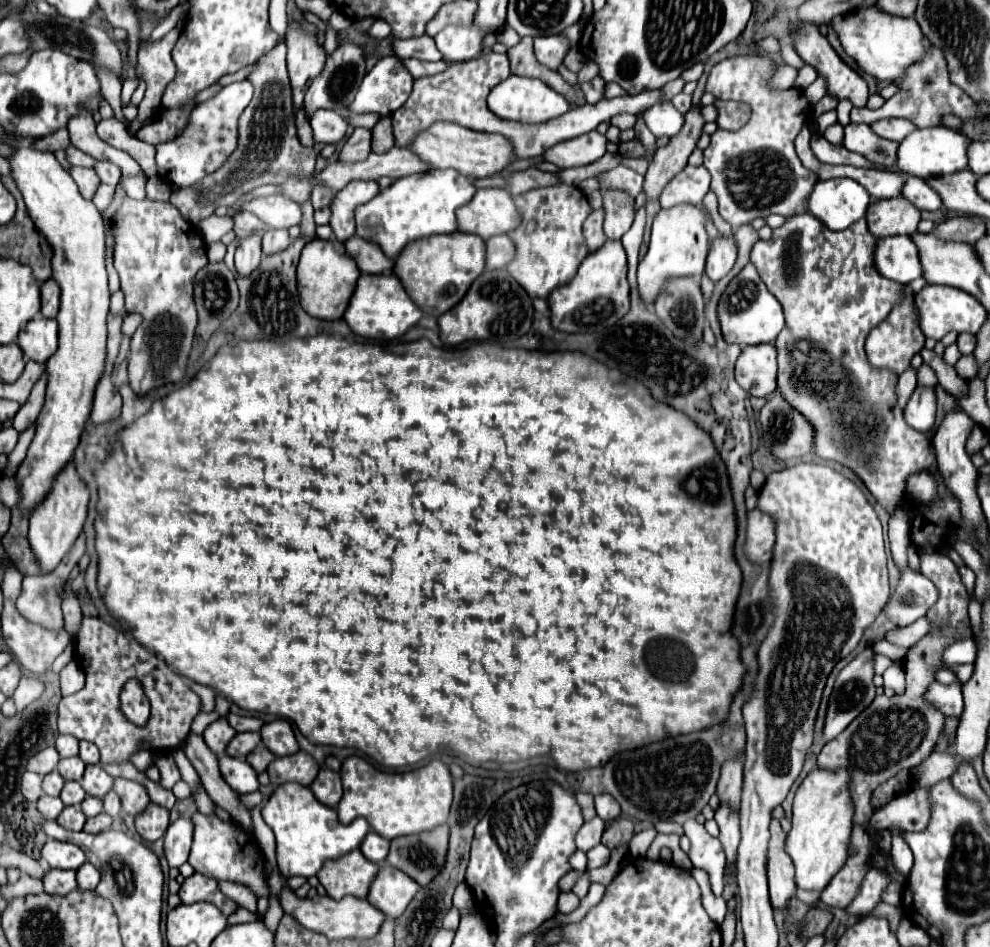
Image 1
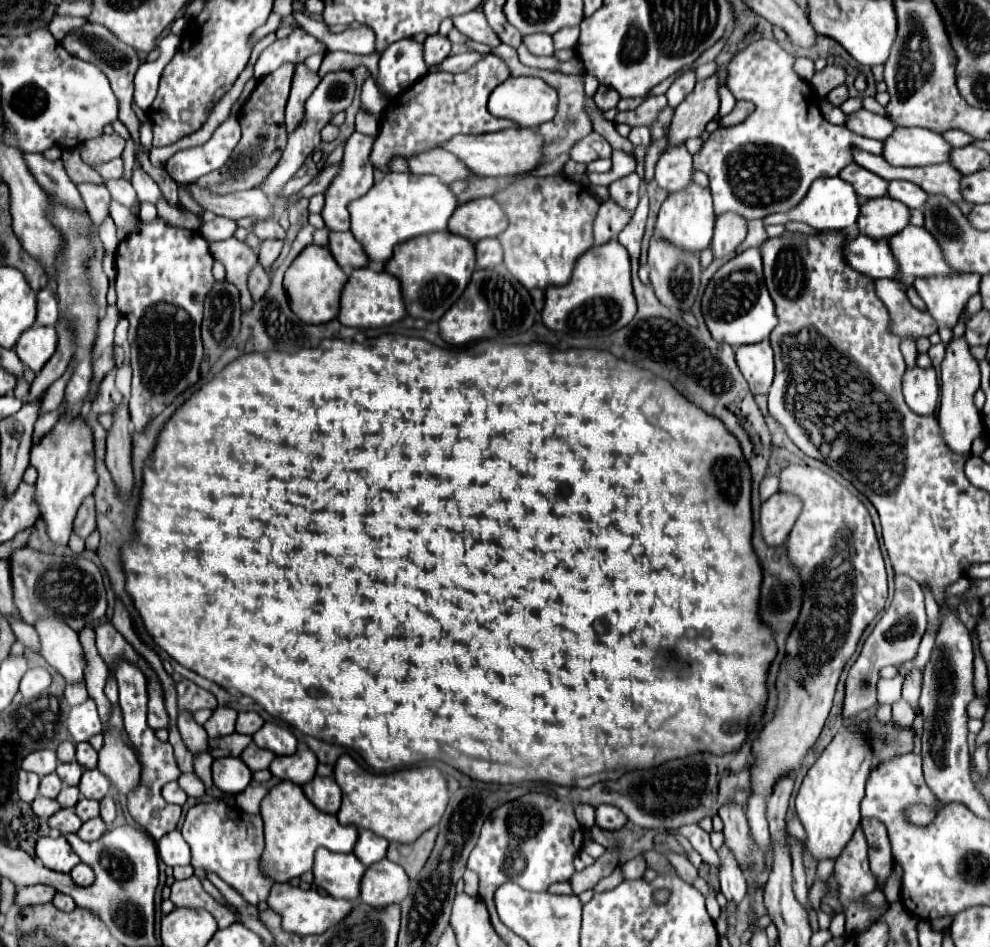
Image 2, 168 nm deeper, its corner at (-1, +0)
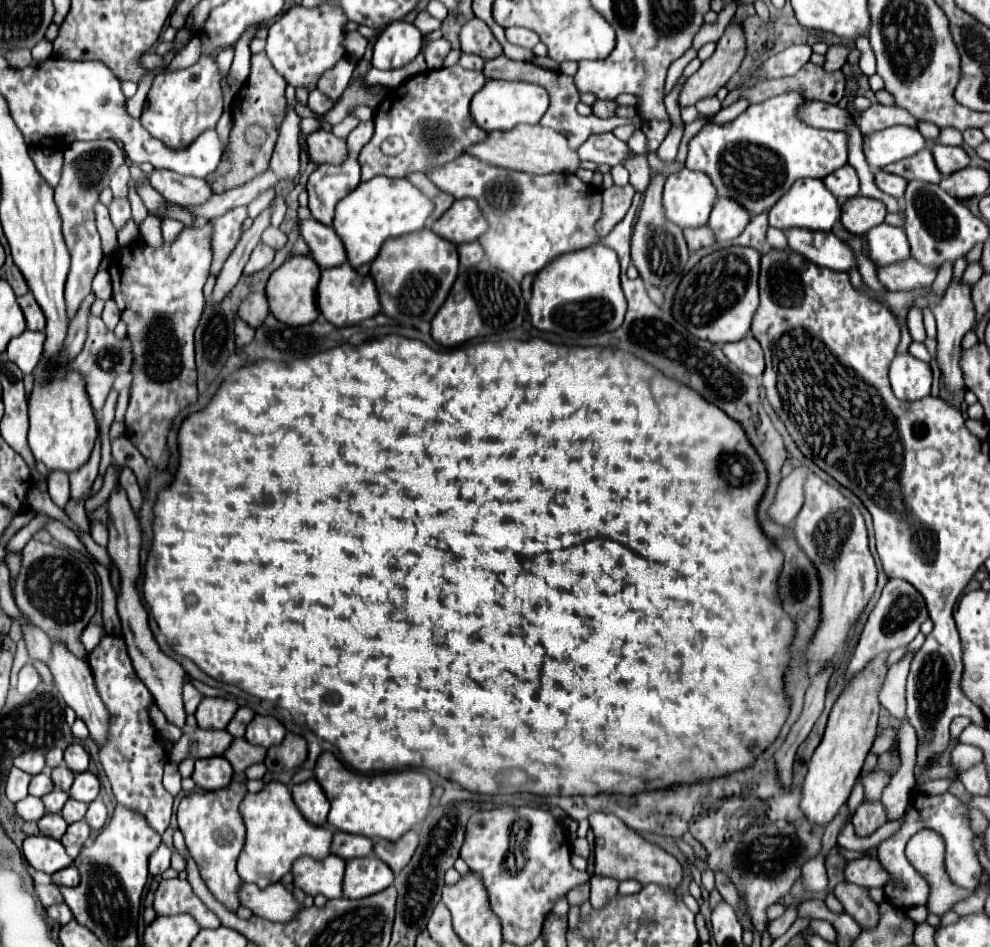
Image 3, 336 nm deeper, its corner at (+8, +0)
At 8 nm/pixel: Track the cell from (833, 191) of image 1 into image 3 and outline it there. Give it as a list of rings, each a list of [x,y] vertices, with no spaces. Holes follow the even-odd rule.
[[[805,178],[795,182],[787,196],[783,196],[771,210],[769,210],[769,226],[787,230],[787,228],[807,228],[807,230],[823,230],[829,232],[841,216],[841,206],[837,198],[827,190],[823,180]]]

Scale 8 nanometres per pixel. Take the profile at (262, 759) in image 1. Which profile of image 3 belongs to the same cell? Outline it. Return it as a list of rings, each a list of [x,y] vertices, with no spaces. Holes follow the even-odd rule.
[[[239,738],[239,740],[233,740],[233,744],[229,746],[229,750],[223,756],[231,762],[235,774],[241,774],[249,766],[263,762],[265,754],[267,750],[263,746],[251,746],[245,738]]]

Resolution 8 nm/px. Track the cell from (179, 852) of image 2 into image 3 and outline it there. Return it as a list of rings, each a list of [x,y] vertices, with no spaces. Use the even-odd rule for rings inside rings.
[[[161,842],[161,846],[149,858],[149,872],[153,876],[163,874],[171,866],[171,856],[173,856],[173,850],[165,842]]]

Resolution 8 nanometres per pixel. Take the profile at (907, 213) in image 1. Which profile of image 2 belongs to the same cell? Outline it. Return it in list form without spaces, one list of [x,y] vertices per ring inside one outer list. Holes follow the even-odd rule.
[[[890,196],[872,198],[860,204],[858,230],[860,234],[870,236],[874,240],[890,238],[892,234],[908,226],[908,218],[910,218],[910,208],[904,206],[902,202]]]

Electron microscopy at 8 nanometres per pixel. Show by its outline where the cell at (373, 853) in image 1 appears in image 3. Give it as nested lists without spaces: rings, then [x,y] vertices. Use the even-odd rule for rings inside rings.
[[[335,832],[333,834],[333,844],[331,844],[331,852],[343,860],[349,858],[365,858],[373,854],[373,842],[371,838],[363,838],[357,834],[343,834],[343,832]]]

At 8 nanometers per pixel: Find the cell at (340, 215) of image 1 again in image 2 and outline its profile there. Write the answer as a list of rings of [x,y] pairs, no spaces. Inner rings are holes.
[[[354,132],[348,138],[340,174],[336,174],[336,178],[330,182],[328,190],[324,192],[326,202],[324,202],[324,208],[322,208],[322,218],[326,222],[326,228],[330,228],[330,230],[350,230],[350,214],[348,214],[348,208],[346,208],[348,202],[364,196],[372,188],[372,184],[374,184],[374,168],[372,168],[372,164],[368,160],[374,140],[376,140],[374,136],[360,134],[360,132]]]

